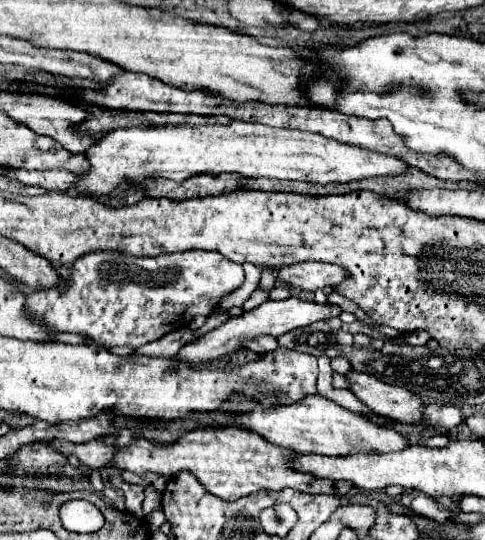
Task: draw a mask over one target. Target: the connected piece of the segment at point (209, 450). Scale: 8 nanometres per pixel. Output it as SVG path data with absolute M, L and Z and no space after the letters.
M207 428L187 432L173 446L155 446L149 440L137 440L131 446L117 450L115 446L107 446L103 440L91 440L85 444L71 442L49 442L49 446L63 456L77 456L81 464L91 470L105 468L105 464L113 464L119 470L129 470L133 474L161 474L165 478L175 476L181 470L191 470L197 480L215 496L227 502L235 502L237 498L255 494L259 490L283 490L295 488L303 490L315 476L299 472L293 468L295 450L285 450L261 438L257 432L249 432L243 428Z

